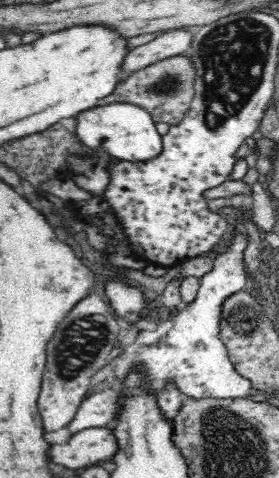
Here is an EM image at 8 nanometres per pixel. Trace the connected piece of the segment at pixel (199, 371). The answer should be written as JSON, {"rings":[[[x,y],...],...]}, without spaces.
{"rings":[[[237,228],[237,234],[233,238],[233,244],[227,252],[219,254],[215,258],[215,268],[201,278],[201,286],[197,292],[197,298],[187,304],[183,310],[173,312],[171,316],[159,318],[157,330],[141,330],[137,334],[137,340],[129,344],[117,358],[113,358],[101,372],[97,372],[89,386],[89,396],[85,396],[85,402],[77,410],[75,418],[69,424],[71,436],[75,436],[81,430],[87,428],[109,428],[115,424],[117,414],[117,400],[123,390],[123,382],[127,374],[133,368],[143,368],[147,374],[147,384],[159,396],[163,392],[163,386],[171,380],[177,384],[177,388],[183,392],[183,396],[189,396],[193,400],[199,398],[247,398],[253,392],[251,380],[241,376],[231,360],[227,346],[219,340],[221,332],[221,320],[223,320],[223,306],[229,296],[241,292],[245,284],[249,282],[247,270],[243,270],[243,250],[249,244],[249,236],[245,236],[243,228]]]}

